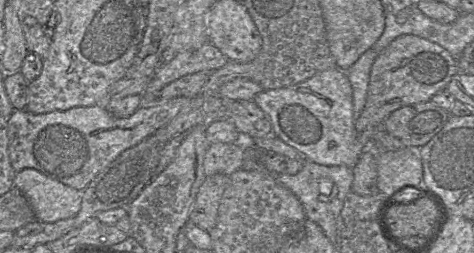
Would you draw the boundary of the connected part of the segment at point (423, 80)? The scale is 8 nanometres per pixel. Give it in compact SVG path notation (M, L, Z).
M412 34L395 38L372 64L366 103L359 118L355 120L357 141L364 148L372 146L375 133L384 130L384 121L393 111L430 101L435 94L446 90L447 84L458 72L457 60L440 45Z

